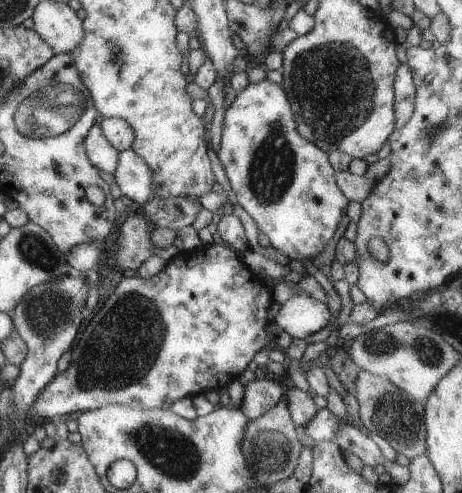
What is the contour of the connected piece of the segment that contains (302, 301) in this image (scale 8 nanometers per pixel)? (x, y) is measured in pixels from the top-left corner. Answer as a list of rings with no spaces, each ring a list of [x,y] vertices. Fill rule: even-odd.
[[[294,296],[281,304],[274,321],[292,339],[305,339],[316,334],[331,322],[330,310],[326,303],[308,296]]]

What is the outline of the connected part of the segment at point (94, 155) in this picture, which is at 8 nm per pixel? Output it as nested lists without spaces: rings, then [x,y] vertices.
[[[97,123],[86,136],[84,148],[90,163],[106,173],[115,174],[120,152],[106,140]]]

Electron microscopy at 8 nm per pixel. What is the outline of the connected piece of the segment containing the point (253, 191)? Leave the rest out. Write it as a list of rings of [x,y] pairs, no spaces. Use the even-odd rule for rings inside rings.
[[[267,79],[258,84],[250,83],[236,96],[230,108],[226,109],[222,146],[218,156],[239,205],[254,219],[259,234],[267,236],[271,246],[283,252],[291,261],[312,261],[334,238],[340,220],[344,212],[347,212],[349,201],[337,186],[329,154],[324,153],[310,140],[306,140],[298,132],[297,126],[290,100],[281,85]]]

